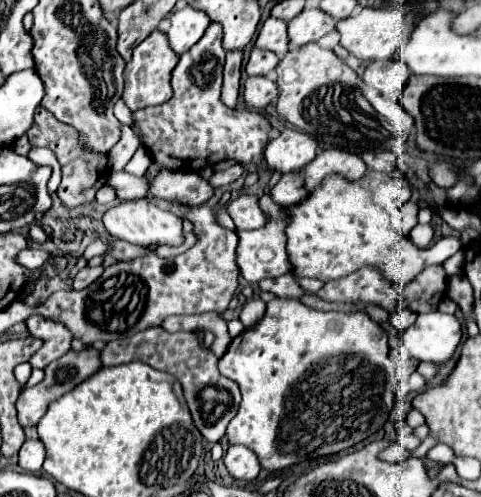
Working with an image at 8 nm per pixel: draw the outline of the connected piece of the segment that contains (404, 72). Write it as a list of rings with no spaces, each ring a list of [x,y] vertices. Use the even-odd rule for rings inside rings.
[[[388,60],[388,62],[372,62],[366,72],[364,72],[364,82],[374,86],[380,94],[384,96],[392,96],[392,94],[398,94],[404,90],[406,82],[408,82],[408,66],[406,62],[398,64],[394,60]]]

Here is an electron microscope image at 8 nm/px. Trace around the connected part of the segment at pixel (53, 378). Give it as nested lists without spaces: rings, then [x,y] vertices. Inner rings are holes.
[[[70,350],[68,354],[64,354],[62,358],[58,358],[56,362],[48,364],[44,368],[46,376],[40,384],[32,386],[32,388],[24,388],[18,402],[16,402],[16,410],[18,410],[18,420],[20,420],[20,426],[22,428],[28,428],[28,426],[36,426],[38,420],[44,416],[48,404],[52,404],[54,400],[58,400],[62,394],[70,392],[74,386],[78,386],[80,382],[84,382],[86,378],[90,378],[92,374],[96,374],[98,370],[102,368],[102,362],[100,362],[100,352],[98,350],[82,350],[82,352],[74,352]],[[98,360],[98,362],[96,362]]]

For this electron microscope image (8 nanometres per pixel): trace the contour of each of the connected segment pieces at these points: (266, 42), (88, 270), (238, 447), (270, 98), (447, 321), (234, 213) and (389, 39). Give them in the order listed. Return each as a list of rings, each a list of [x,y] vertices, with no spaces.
[[[268,18],[262,28],[260,34],[256,38],[256,48],[264,48],[274,52],[278,58],[284,58],[288,52],[288,34],[286,34],[286,22],[278,20],[278,18]]]
[[[92,266],[82,268],[82,270],[74,276],[74,284],[72,284],[74,290],[82,290],[82,288],[90,286],[94,280],[98,280],[98,278],[102,276],[102,272],[104,272],[102,266],[98,266],[98,268],[92,268]]]
[[[232,444],[224,456],[224,464],[236,480],[254,480],[260,472],[260,462],[256,454],[242,444]]]
[[[256,76],[248,78],[244,84],[244,102],[248,108],[258,108],[264,110],[268,104],[272,104],[278,98],[280,90],[276,82],[268,80],[266,76]]]
[[[432,312],[420,314],[414,326],[402,334],[402,344],[412,358],[420,362],[444,364],[462,340],[462,326],[456,316]]]
[[[240,194],[238,198],[230,200],[228,212],[240,230],[262,228],[268,222],[268,216],[262,212],[262,208],[258,208],[258,198],[252,194]]]
[[[362,8],[358,14],[352,14],[336,24],[336,30],[340,34],[340,44],[356,58],[362,60],[388,60],[392,58],[410,38],[410,28],[404,20],[404,14],[398,8]]]

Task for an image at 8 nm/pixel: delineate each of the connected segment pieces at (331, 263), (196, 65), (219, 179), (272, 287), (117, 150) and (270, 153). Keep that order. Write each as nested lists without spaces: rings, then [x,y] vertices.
[[[328,174],[302,202],[282,208],[286,218],[288,260],[292,262],[292,272],[296,276],[328,282],[344,278],[364,266],[372,266],[404,292],[426,266],[442,264],[462,248],[460,238],[452,236],[438,240],[432,248],[414,246],[408,236],[390,226],[388,214],[398,210],[386,210],[374,204],[368,184],[368,176],[346,180],[340,174]]]
[[[210,22],[204,36],[180,56],[172,72],[174,96],[160,106],[150,110],[134,112],[134,124],[142,132],[142,144],[152,152],[156,164],[170,170],[192,170],[216,164],[220,160],[232,158],[240,164],[252,164],[260,158],[270,122],[252,110],[230,110],[220,100],[222,90],[222,66],[224,66],[224,48],[222,48],[222,26]]]
[[[234,164],[232,168],[228,168],[228,170],[222,170],[222,172],[214,172],[212,176],[210,176],[210,184],[214,186],[214,188],[218,188],[218,186],[224,186],[224,184],[230,184],[230,182],[234,182],[236,178],[240,178],[242,176],[242,166],[240,164]]]
[[[288,272],[286,276],[280,276],[280,278],[266,278],[266,280],[262,280],[258,286],[260,286],[262,292],[272,292],[272,294],[278,296],[278,298],[298,300],[298,298],[304,294],[304,290],[296,284],[294,278],[296,278],[296,276]]]
[[[124,126],[124,134],[120,138],[120,142],[114,146],[112,152],[108,152],[108,160],[110,160],[110,170],[122,170],[130,158],[134,156],[136,148],[140,146],[136,134],[132,134],[132,128]]]
[[[282,130],[278,138],[270,140],[266,146],[266,162],[272,170],[278,172],[292,172],[304,168],[308,162],[316,158],[318,142],[312,140],[308,134],[298,130]]]

